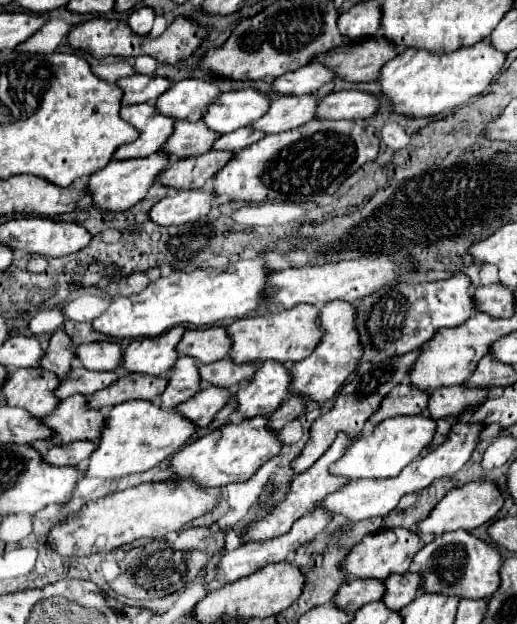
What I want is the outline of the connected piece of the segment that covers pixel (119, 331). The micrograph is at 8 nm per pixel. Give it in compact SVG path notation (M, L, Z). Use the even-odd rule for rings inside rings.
M264 254L262 256L254 256L248 260L238 260L238 262L230 262L222 268L202 268L202 270L194 270L194 272L182 272L182 270L174 270L170 276L164 276L156 282L152 282L142 294L138 296L114 296L108 310L102 312L98 318L92 320L92 328L100 334L106 334L110 338L154 338L160 336L164 332L168 332L174 326L196 326L196 328L206 328L206 326L214 326L222 320L230 320L230 318L244 318L254 314L256 306L264 300L264 280L266 280L266 270L264 270Z

